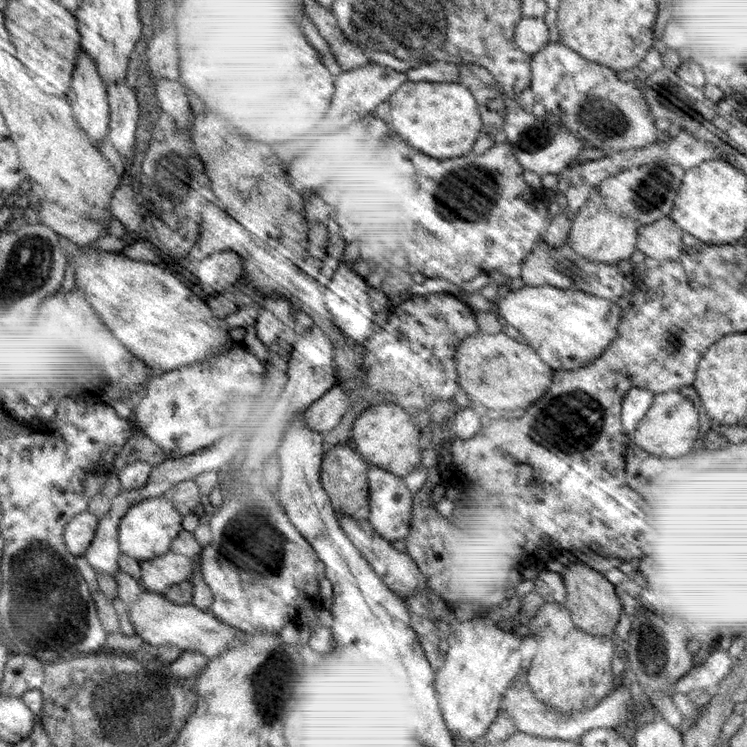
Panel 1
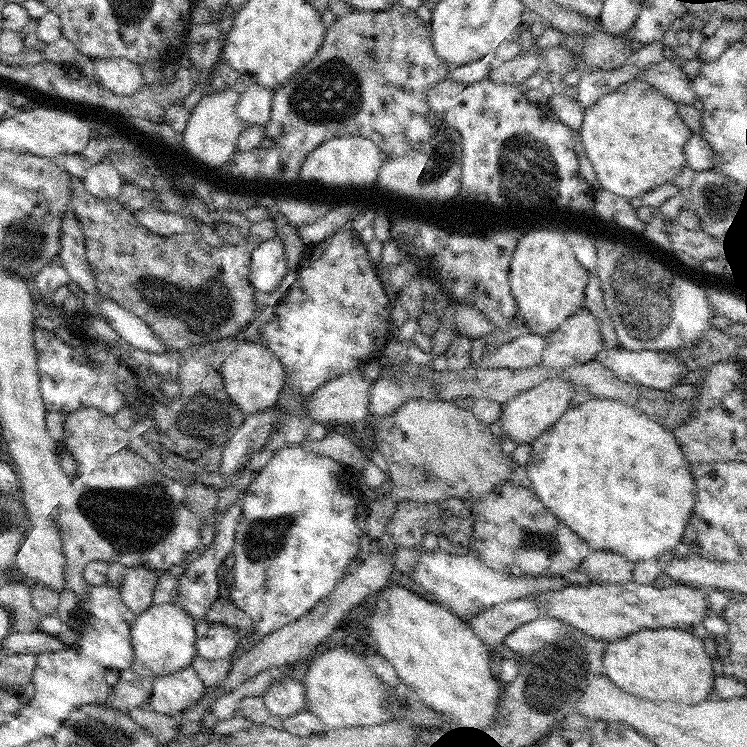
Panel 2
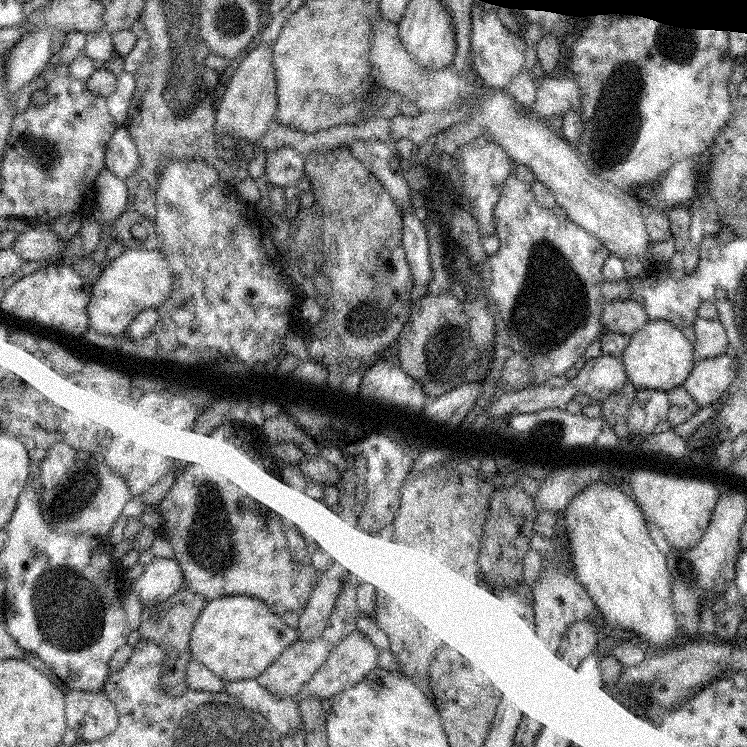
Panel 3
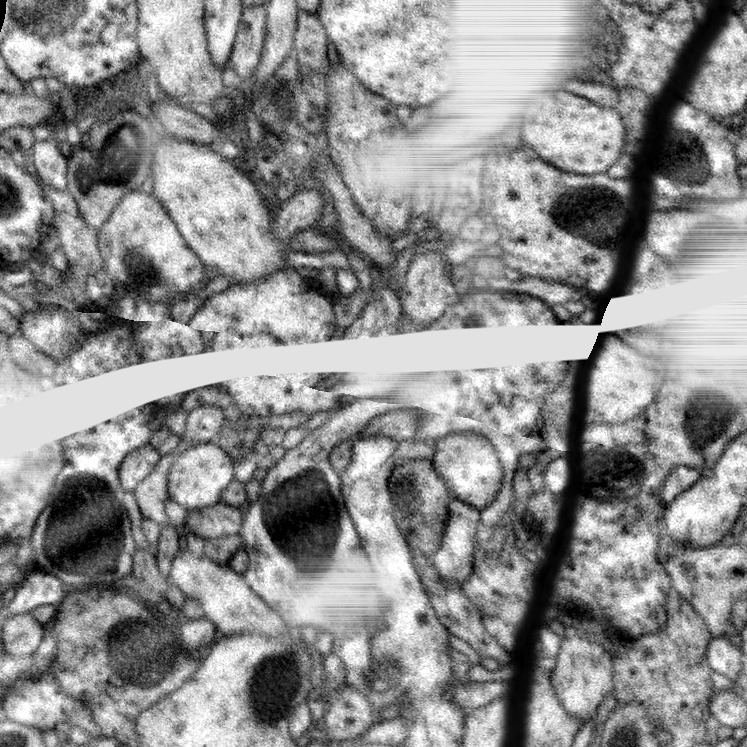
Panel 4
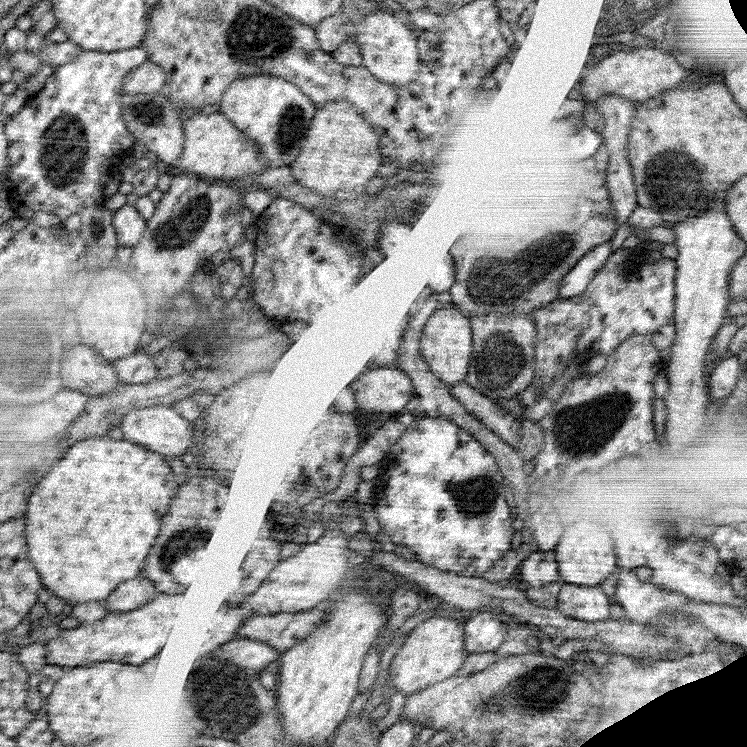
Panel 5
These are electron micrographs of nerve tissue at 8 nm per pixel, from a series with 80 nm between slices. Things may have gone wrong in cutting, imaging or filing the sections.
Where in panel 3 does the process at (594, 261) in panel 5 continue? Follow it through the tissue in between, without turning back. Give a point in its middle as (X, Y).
(415, 241)

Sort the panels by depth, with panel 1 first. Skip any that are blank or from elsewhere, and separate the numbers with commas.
1, 4, 3, 2, 5

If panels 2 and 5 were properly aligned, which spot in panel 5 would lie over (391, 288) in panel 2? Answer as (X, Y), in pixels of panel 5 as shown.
(246, 271)

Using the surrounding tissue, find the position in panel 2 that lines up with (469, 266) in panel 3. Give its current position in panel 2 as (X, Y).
(146, 397)

